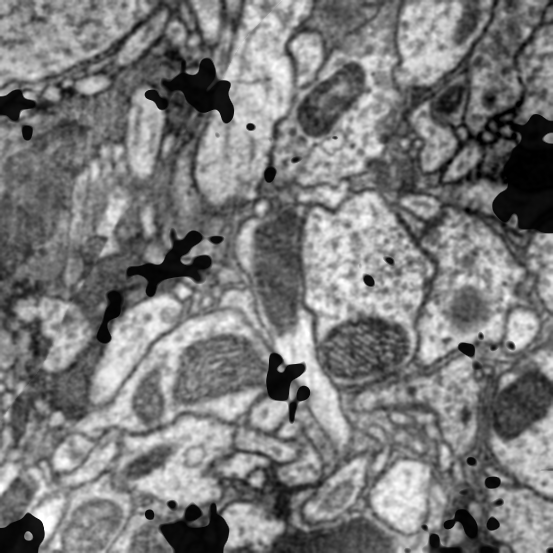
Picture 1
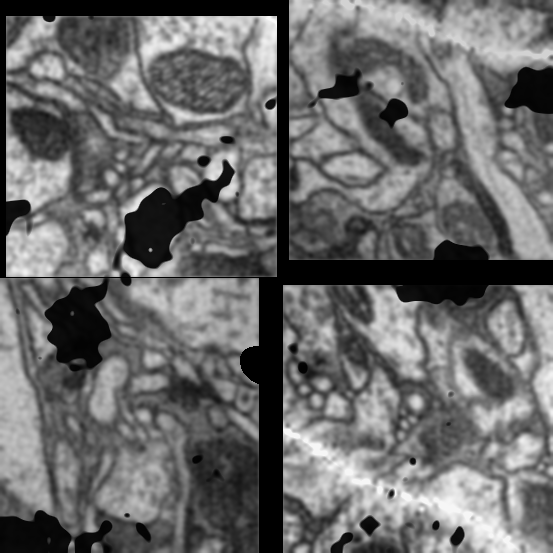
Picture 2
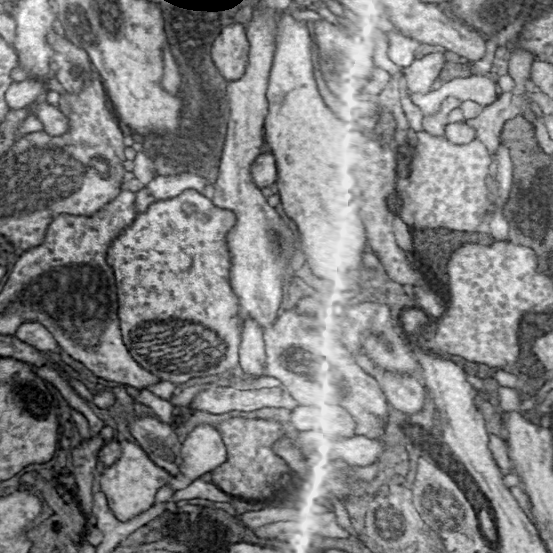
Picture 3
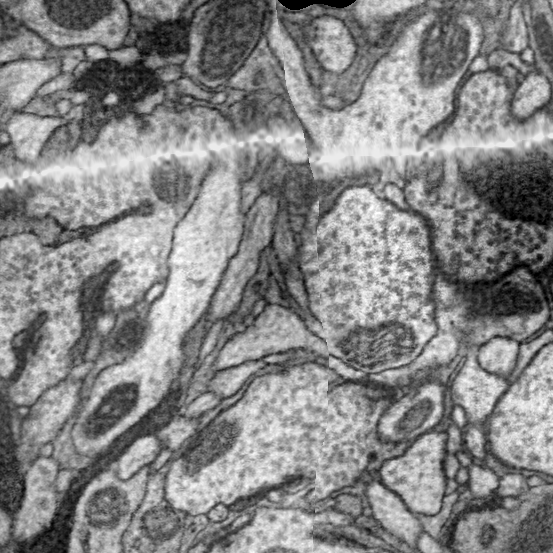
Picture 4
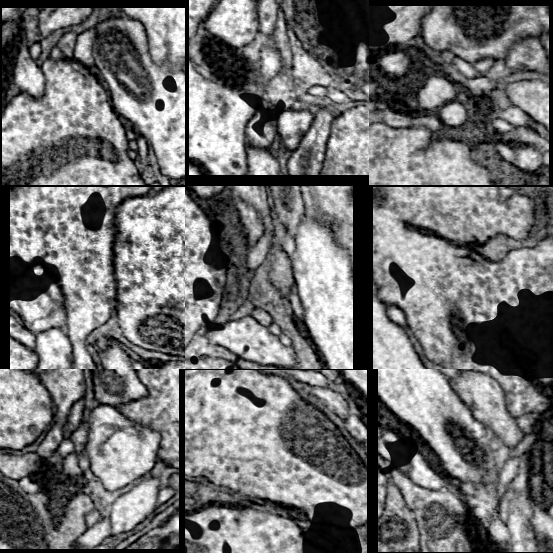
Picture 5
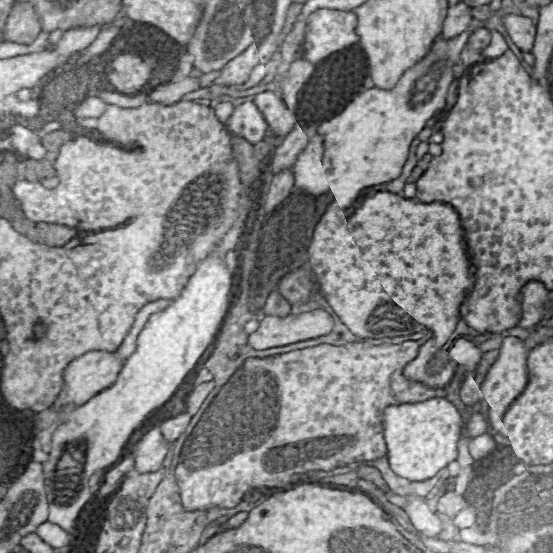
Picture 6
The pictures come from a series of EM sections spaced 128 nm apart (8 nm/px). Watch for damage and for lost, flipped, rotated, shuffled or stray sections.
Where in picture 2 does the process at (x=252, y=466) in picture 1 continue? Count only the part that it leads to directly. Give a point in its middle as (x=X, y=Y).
(x=354, y=169)

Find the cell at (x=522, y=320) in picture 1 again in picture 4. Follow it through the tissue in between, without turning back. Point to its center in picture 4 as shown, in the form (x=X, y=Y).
(x=498, y=356)

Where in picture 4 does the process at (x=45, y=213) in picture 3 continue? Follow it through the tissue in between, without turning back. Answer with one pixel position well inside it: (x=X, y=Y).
(x=519, y=206)

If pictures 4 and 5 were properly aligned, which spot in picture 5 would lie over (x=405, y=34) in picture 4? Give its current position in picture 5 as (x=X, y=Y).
(x=157, y=31)

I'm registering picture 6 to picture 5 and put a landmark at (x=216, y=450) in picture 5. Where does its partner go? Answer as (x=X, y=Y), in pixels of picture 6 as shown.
(x=328, y=438)

